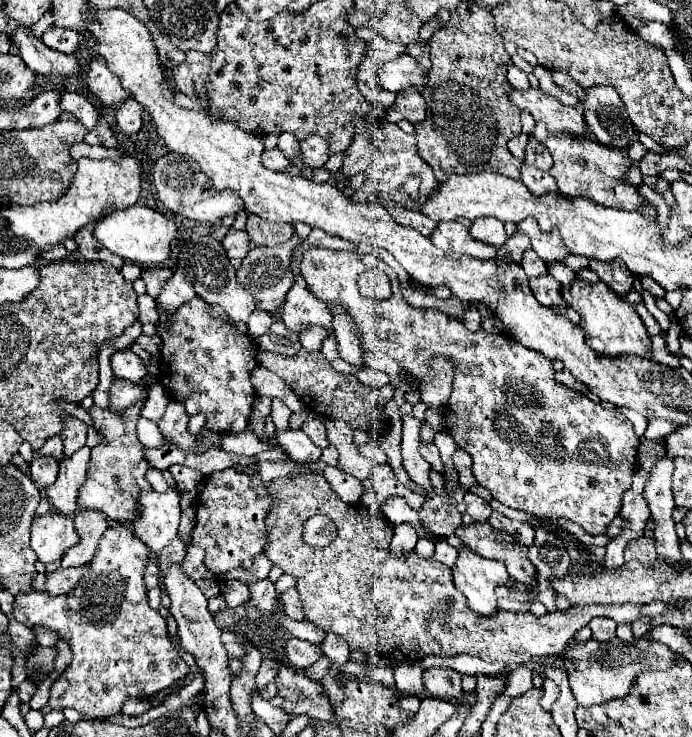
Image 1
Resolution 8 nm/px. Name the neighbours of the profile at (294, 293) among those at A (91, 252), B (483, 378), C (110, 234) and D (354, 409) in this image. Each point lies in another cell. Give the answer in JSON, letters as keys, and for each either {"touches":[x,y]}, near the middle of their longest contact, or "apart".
{"A":"apart","B":{"touches":[305,280]},"C":"apart","D":{"touches":[313,326]}}

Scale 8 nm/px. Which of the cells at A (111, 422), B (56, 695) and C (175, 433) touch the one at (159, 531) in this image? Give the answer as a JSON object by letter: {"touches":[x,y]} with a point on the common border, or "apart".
{"A":{"touches":[136,501]},"B":{"touches":[140,539]},"C":"apart"}

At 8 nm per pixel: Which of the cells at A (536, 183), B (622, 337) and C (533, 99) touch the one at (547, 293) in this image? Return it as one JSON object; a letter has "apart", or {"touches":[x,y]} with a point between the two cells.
{"A":"apart","B":{"touches":[562,297]},"C":"apart"}

